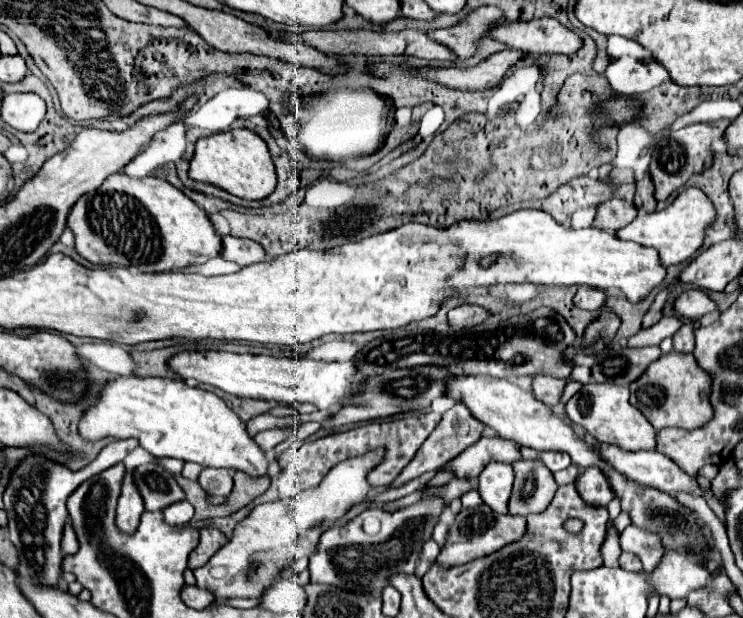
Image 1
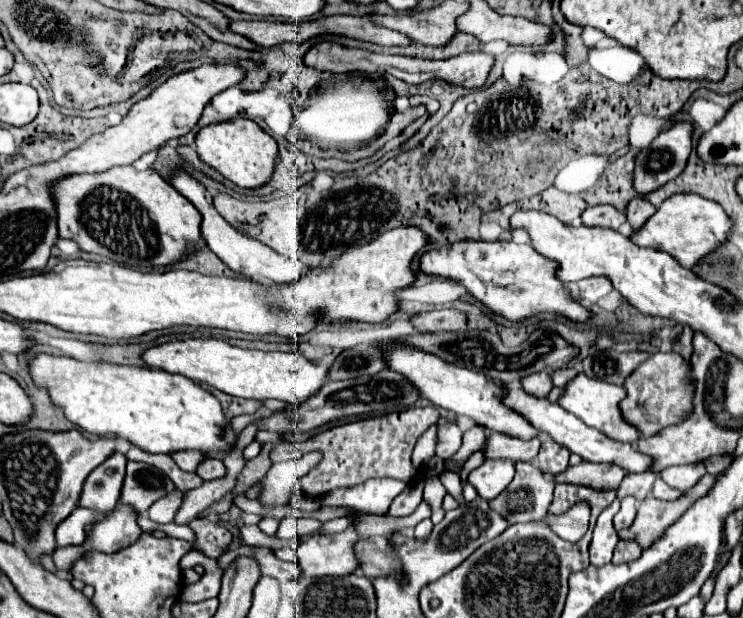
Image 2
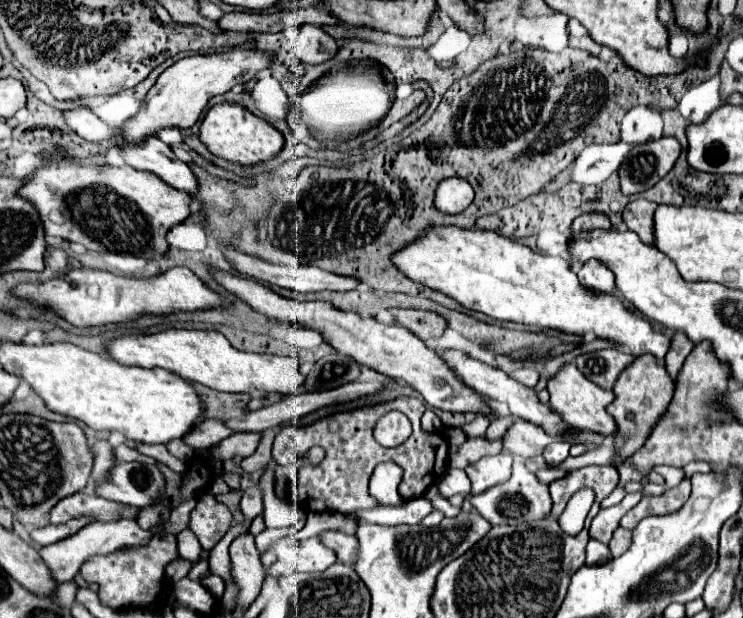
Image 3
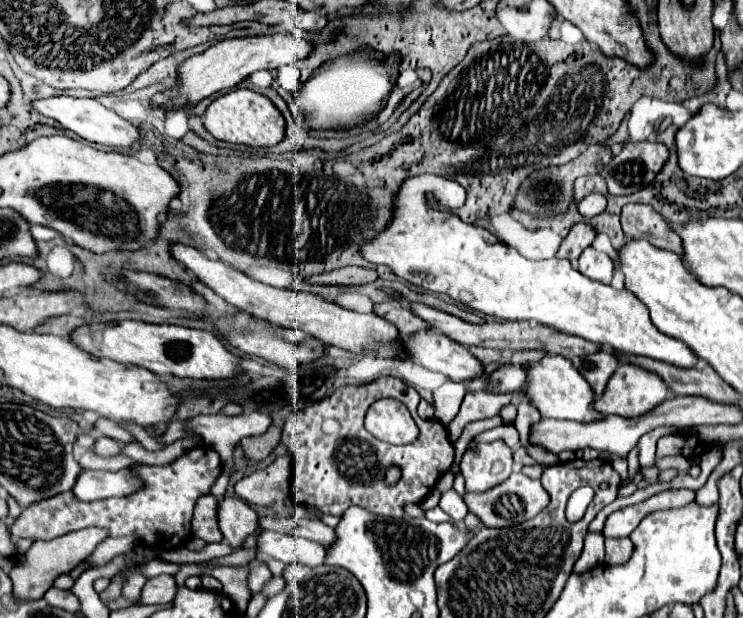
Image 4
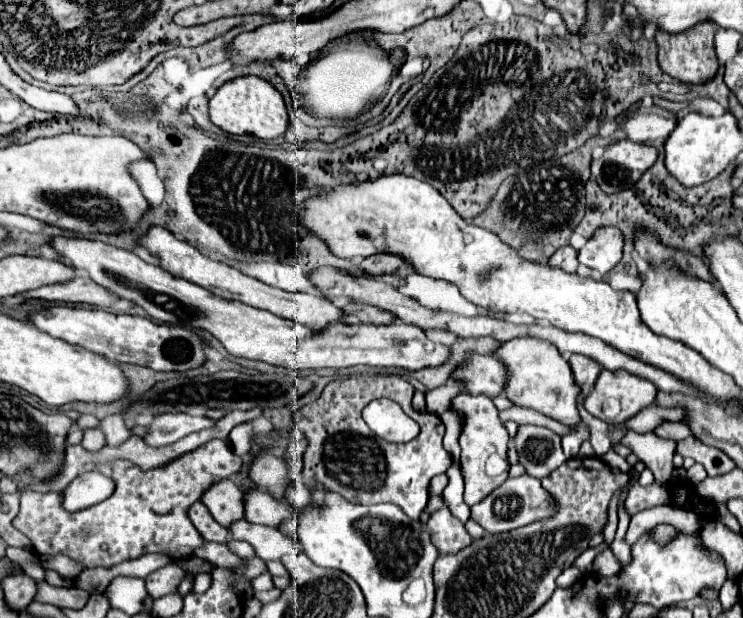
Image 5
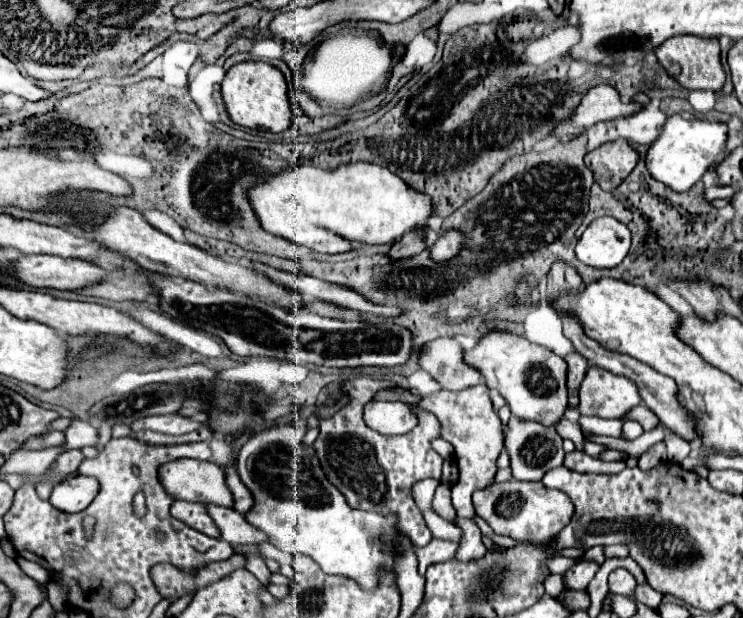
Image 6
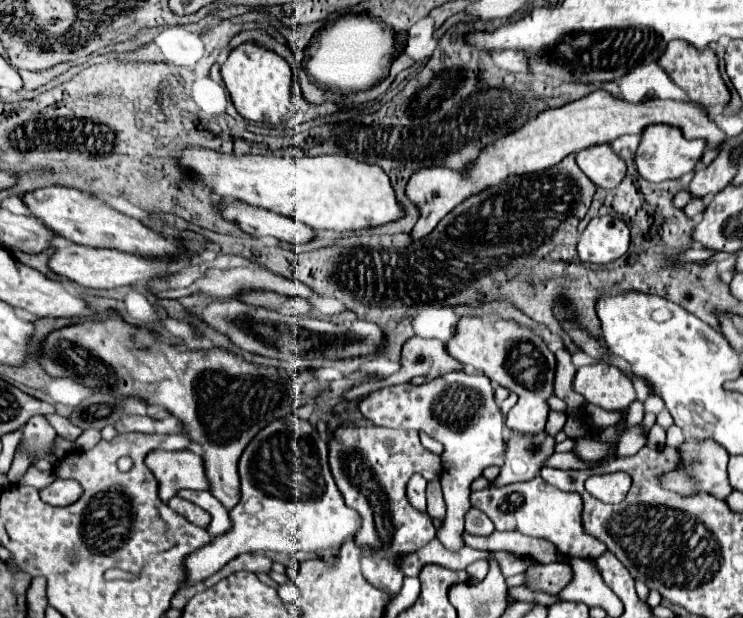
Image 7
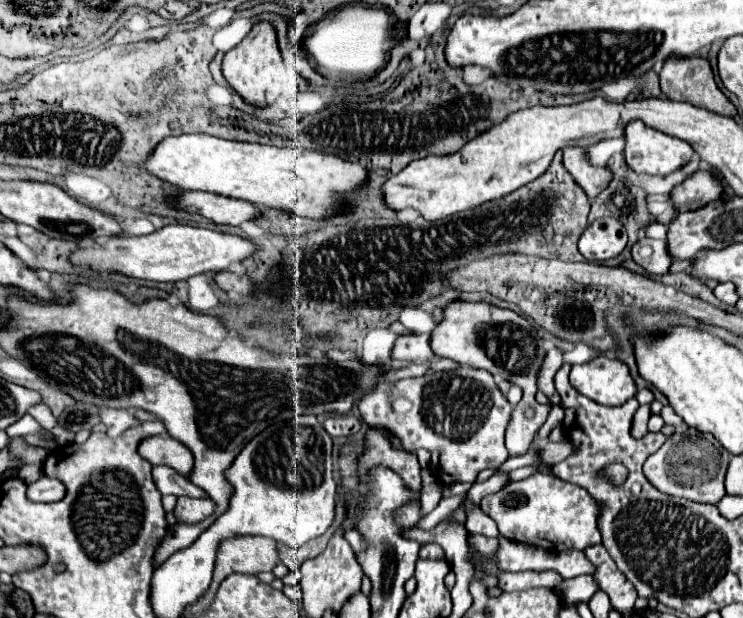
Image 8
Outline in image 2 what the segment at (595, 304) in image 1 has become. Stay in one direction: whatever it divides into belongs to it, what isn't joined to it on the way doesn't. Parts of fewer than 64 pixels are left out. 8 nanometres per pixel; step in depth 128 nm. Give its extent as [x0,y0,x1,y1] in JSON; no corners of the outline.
[580,276,612,304]

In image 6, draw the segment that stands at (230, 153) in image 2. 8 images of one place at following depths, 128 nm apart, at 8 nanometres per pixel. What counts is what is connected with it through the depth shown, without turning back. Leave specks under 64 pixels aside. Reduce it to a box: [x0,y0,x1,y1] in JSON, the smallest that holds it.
[220,62,292,132]

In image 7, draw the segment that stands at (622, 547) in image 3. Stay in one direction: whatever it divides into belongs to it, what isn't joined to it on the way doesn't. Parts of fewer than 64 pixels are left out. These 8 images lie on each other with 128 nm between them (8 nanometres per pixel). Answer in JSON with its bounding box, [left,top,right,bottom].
[528,562,574,594]

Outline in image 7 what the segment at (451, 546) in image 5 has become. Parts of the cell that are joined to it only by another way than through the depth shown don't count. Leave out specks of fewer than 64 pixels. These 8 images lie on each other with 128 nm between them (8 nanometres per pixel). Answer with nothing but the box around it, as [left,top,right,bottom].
[466,560,489,585]

